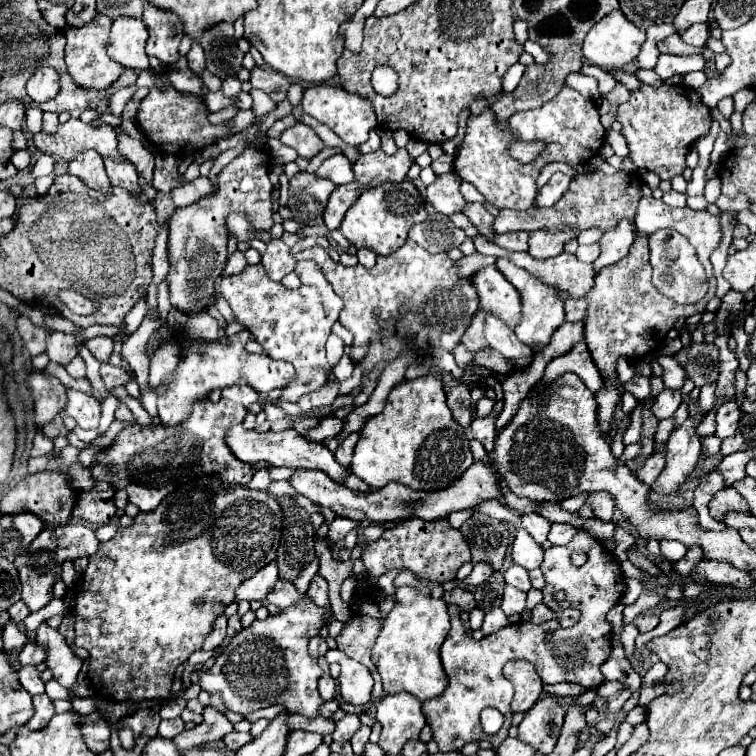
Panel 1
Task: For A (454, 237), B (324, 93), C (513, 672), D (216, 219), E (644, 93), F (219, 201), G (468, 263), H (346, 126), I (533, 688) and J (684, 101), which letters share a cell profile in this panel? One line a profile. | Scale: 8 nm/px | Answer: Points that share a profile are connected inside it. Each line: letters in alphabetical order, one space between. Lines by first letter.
A
B H
C I
D F
E J
G

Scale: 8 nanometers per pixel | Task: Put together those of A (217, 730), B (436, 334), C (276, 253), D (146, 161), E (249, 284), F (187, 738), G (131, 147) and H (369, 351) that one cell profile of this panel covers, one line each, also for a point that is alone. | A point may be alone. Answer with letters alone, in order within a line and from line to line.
A F
B H
C
D G
E

